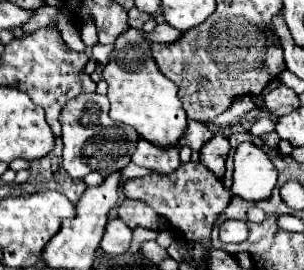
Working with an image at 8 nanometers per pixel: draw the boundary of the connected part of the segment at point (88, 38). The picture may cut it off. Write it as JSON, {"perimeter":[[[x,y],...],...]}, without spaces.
{"perimeter":[[[83,20],[83,26],[81,26],[81,38],[83,38],[83,42],[85,42],[87,48],[91,48],[91,46],[97,44],[97,30],[95,30],[93,20]]]}

